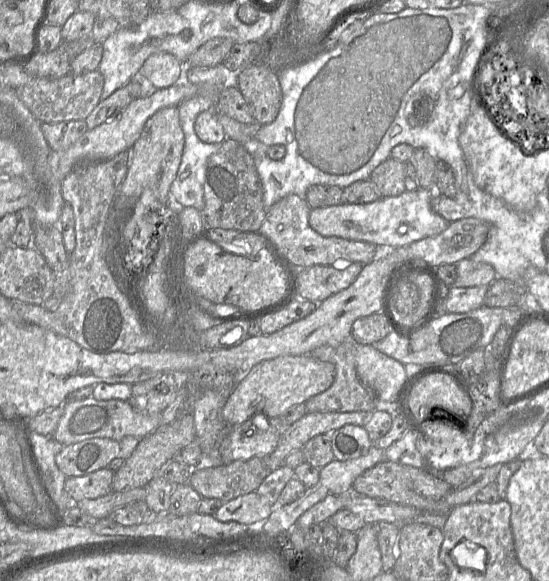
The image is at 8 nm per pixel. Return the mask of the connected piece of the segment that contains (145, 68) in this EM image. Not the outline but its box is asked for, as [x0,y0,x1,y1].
[139,53,184,89]

